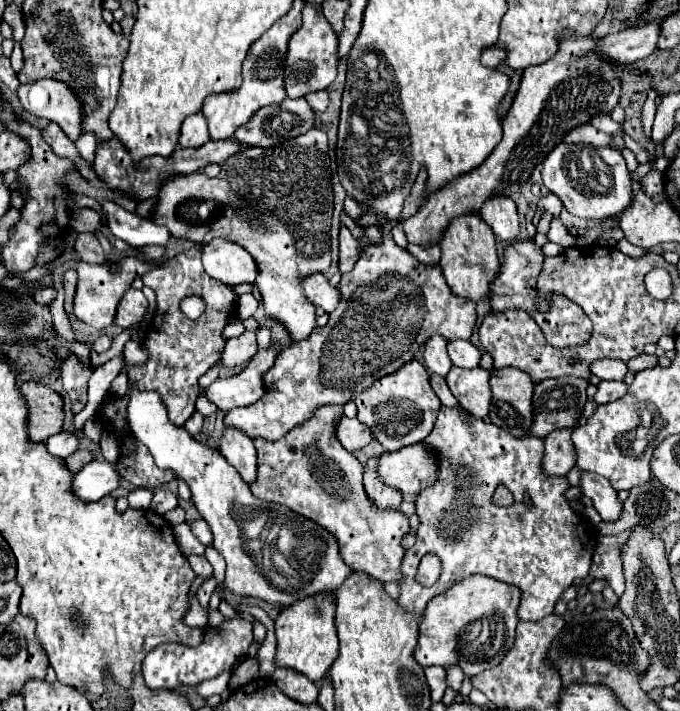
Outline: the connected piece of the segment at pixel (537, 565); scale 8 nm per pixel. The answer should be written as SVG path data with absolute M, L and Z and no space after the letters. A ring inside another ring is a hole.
M443 405L435 421L435 427L429 433L429 437L425 437L423 445L433 455L437 455L439 477L431 487L423 489L417 495L417 501L415 501L415 513L419 517L417 541L411 549L405 551L401 561L403 577L399 583L401 595L397 603L405 611L413 615L421 615L429 599L447 591L451 585L459 583L463 577L479 573L479 575L487 575L521 589L521 603L517 609L519 621L541 621L545 619L545 615L551 615L559 595L575 579L587 577L593 551L595 551L595 537L593 537L593 531L589 531L589 535L585 529L581 531L581 517L571 509L569 499L565 497L565 491L571 487L567 477L549 477L545 475L545 471L541 471L545 441L535 437L517 439L493 423L485 423L483 419L471 417L469 411L461 409L461 405L455 405L455 407ZM499 485L505 485L511 491L515 499L511 507L499 507L493 503L493 493ZM525 493L529 493L533 507L523 505ZM427 553L435 553L441 559L441 575L431 587L423 587L415 581L419 561Z

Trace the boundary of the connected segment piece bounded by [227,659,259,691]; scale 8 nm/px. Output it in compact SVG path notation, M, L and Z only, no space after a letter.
M245 659L241 663L241 667L237 667L233 671L233 675L229 679L229 685L227 685L229 691L233 691L237 687L243 687L245 683L253 681L257 677L257 673L259 673L259 659Z

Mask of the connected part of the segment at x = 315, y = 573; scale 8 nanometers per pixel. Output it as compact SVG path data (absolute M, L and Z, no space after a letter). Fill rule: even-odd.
M129 389L127 423L133 437L151 451L157 467L173 471L177 479L189 485L193 505L213 531L213 547L227 563L225 589L287 607L309 595L337 589L347 575L353 573L353 569L343 563L339 545L331 533L321 531L317 523L297 515L289 507L257 499L219 449L197 441L185 427L177 427L169 421L167 407L157 391ZM259 517L261 527L257 527L255 537L251 537L249 523L259 525Z

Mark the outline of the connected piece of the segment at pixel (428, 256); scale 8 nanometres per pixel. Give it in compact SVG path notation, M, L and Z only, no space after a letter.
M409 243L407 250L424 265L427 264L437 264L441 257L440 247L435 244L429 248L424 248L413 243Z

